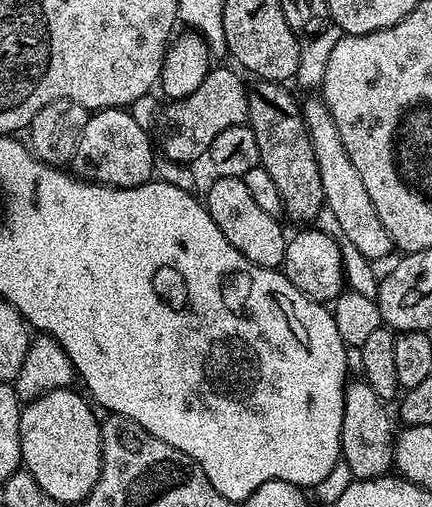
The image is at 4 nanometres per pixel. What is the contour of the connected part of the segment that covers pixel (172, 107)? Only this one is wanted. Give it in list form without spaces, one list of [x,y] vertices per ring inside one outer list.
[[[224,64],[209,69],[206,80],[194,92],[185,98],[178,98],[161,105],[160,113],[156,115],[154,127],[154,142],[163,157],[182,162],[196,164],[207,155],[210,144],[226,128],[243,126],[248,121],[249,87],[239,78],[241,75],[235,69],[227,70]]]

